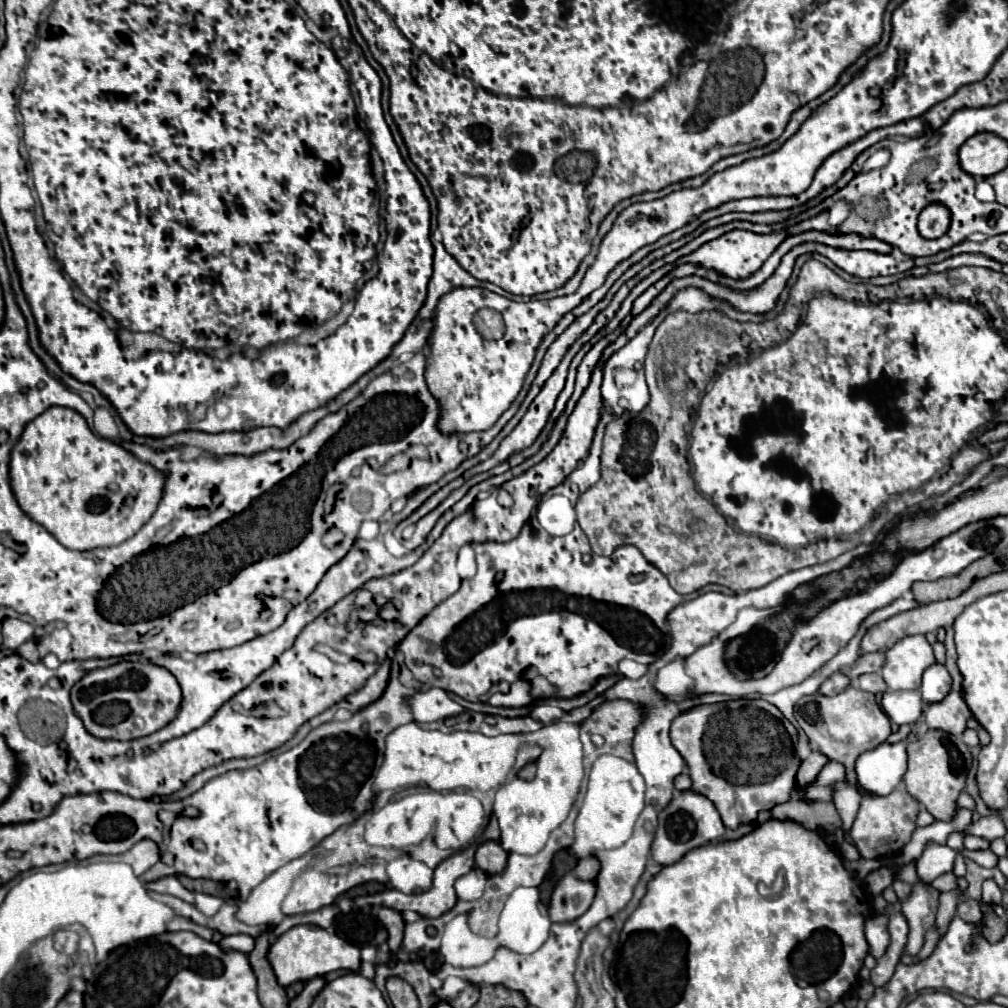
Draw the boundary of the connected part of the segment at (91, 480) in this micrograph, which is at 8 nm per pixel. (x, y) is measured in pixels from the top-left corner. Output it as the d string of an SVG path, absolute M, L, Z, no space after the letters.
M50 407L50 409L46 409L42 415L38 415L34 421L30 421L30 423L26 425L22 437L20 437L18 443L14 445L12 455L10 455L10 485L12 485L12 491L14 491L14 495L16 495L16 501L18 501L20 509L22 509L30 519L34 519L34 521L40 523L44 529L48 529L64 547L76 549L76 551L88 551L88 549L96 549L96 547L114 547L114 545L120 545L122 541L130 539L130 537L152 517L152 513L156 511L158 501L160 501L160 497L162 497L164 475L162 475L160 471L156 471L152 465L138 461L134 455L130 455L128 451L124 451L120 445L96 437L96 435L88 429L84 417L82 417L80 413L76 413L74 409L68 409L68 407Z

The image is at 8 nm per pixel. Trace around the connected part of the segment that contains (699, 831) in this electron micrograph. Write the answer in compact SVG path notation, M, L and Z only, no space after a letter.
M692 789L682 791L662 809L662 813L658 813L658 831L652 845L652 857L660 865L672 865L690 849L696 849L700 845L706 845L712 839L722 837L724 831L726 827L720 819L720 813L708 797L702 797L700 793L694 793Z

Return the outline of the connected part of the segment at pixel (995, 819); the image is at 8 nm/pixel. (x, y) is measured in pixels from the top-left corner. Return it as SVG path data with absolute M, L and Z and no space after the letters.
M990 815L990 817L982 817L982 819L974 821L974 823L970 823L964 833L982 837L986 841L994 841L996 837L1004 837L1006 827L1004 827L1004 823L1002 823L1002 819L998 815Z

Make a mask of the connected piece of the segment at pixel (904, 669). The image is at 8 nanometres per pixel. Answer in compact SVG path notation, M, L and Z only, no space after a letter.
M910 635L896 641L894 647L884 651L886 663L880 669L888 689L920 689L920 679L926 667L934 663L934 653L924 635Z

